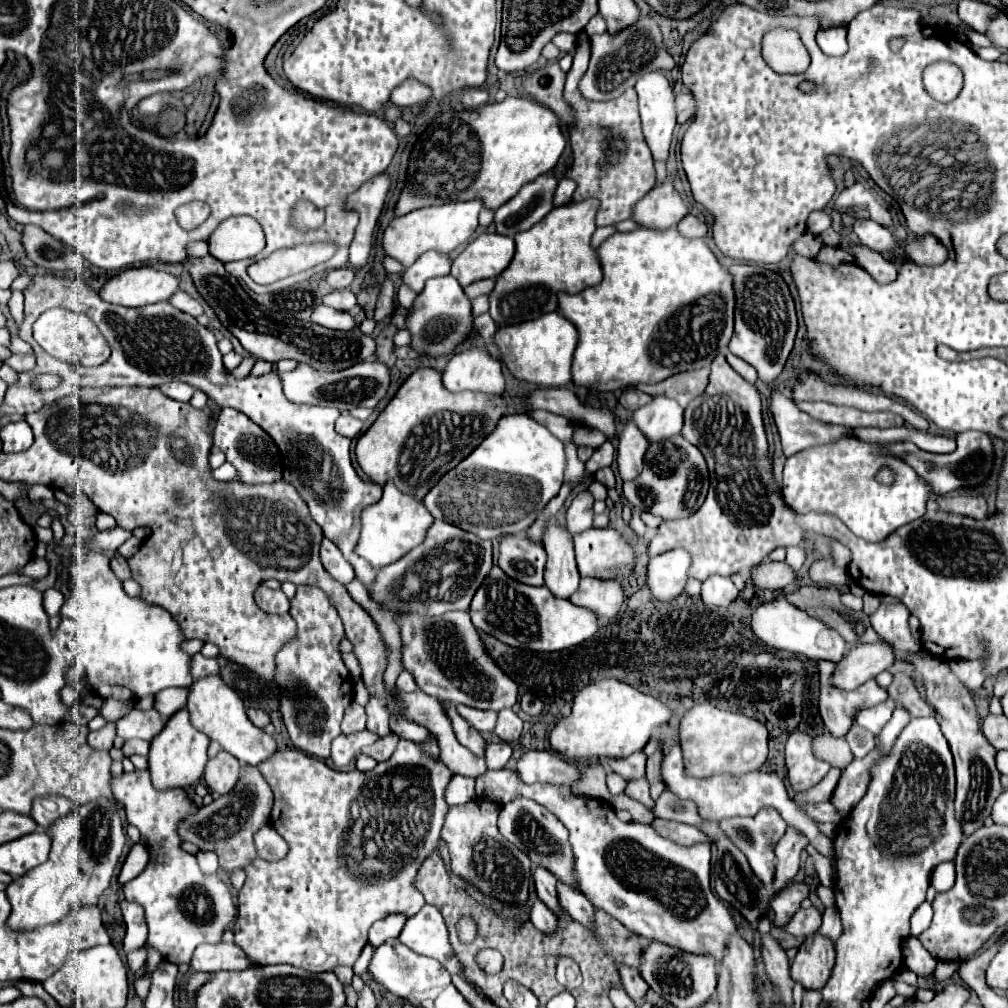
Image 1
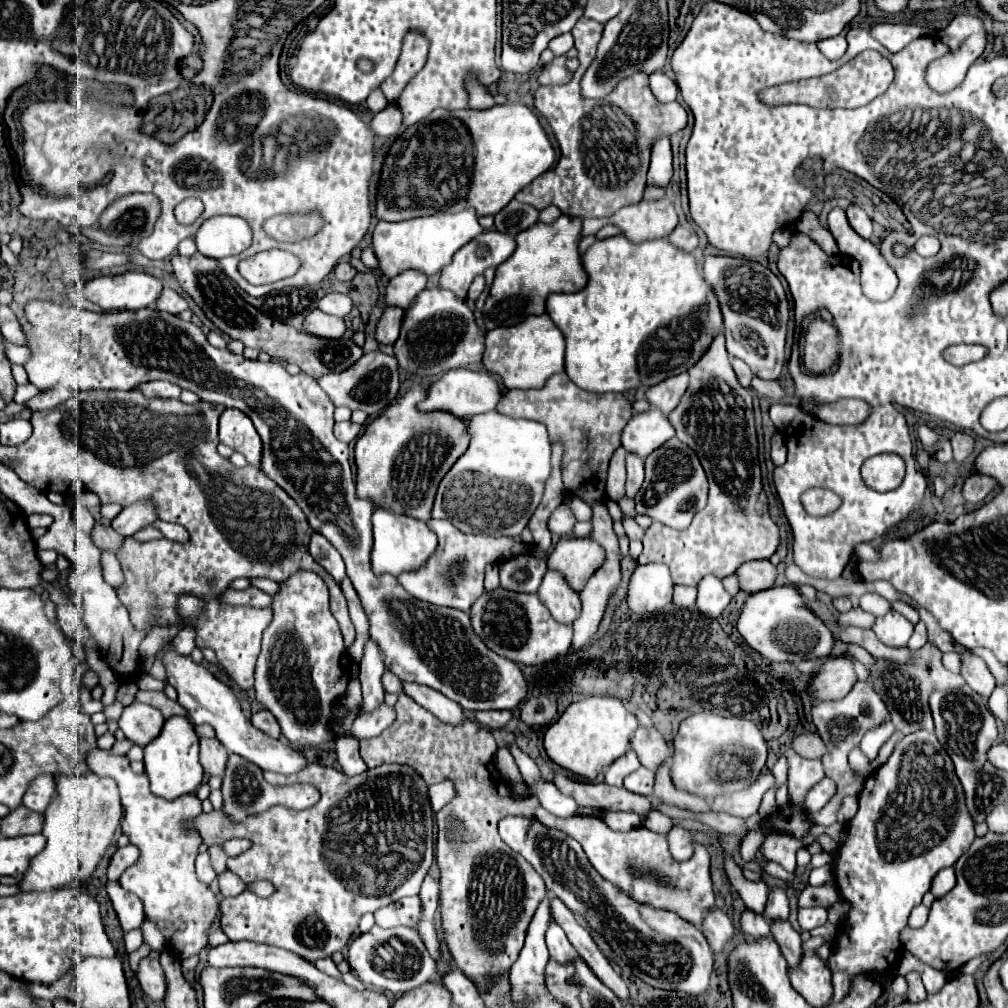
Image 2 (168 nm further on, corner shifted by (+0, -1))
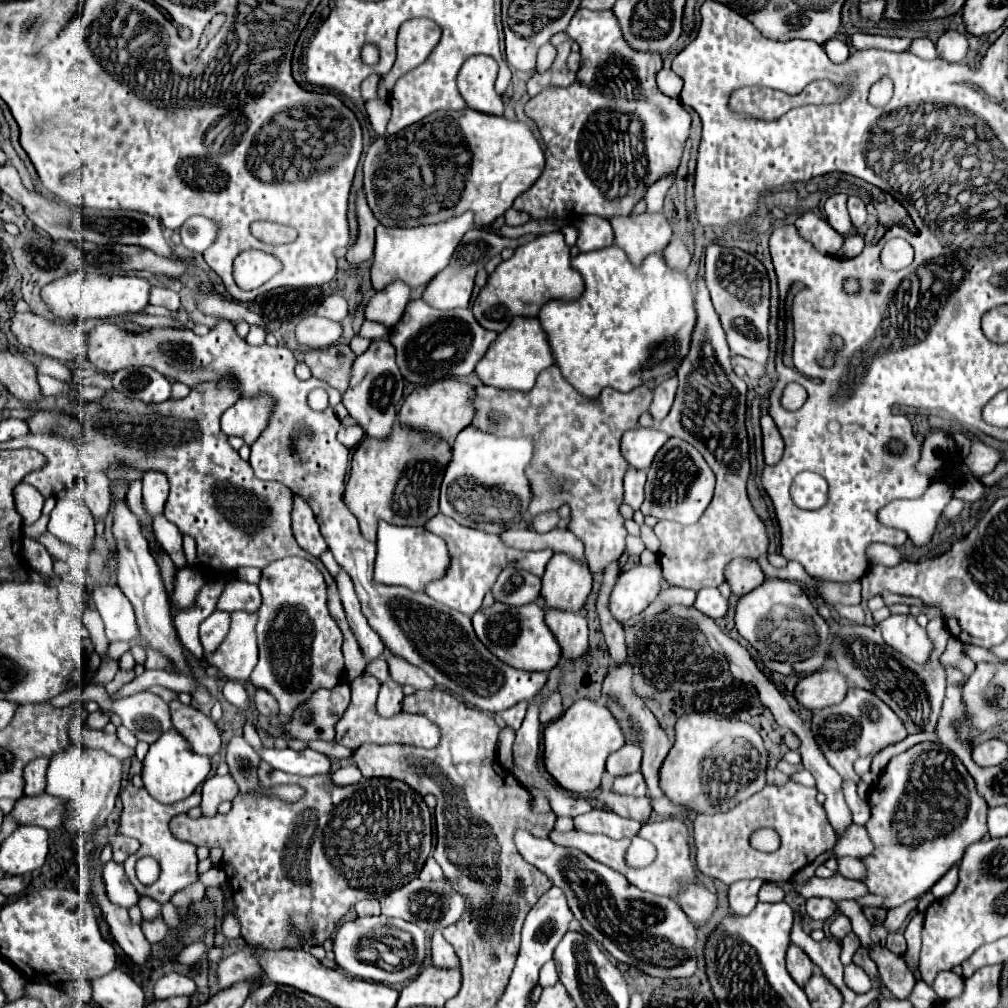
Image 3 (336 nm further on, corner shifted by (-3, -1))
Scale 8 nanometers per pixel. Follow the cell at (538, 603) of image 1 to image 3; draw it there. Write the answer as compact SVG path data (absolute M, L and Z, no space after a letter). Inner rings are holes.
M495 602L491 608L475 612L471 620L483 646L511 668L525 672L549 672L561 658L561 648L545 624L545 610L537 602L525 606Z

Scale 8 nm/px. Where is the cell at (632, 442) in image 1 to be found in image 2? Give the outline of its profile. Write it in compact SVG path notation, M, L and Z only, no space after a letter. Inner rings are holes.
M628 452L626 454L626 472L628 472L628 478L626 478L626 496L632 498L638 492L640 484L644 482L644 460L638 454Z

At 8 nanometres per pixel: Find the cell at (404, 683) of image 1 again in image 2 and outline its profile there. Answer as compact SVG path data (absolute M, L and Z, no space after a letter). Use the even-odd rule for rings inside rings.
M388 670L382 676L382 684L384 684L386 692L394 692L394 694L400 694L402 692L402 682L394 674L390 674Z

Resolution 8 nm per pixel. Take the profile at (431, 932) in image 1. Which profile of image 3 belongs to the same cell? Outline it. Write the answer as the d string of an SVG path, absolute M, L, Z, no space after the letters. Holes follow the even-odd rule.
M429 858L425 862L425 866L423 866L423 870L419 872L419 878L421 880L439 880L441 876L443 876L442 869L439 868L439 864L433 858Z

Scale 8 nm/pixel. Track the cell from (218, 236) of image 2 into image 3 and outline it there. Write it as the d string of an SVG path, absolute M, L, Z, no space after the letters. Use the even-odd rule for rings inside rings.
M191 216L179 228L183 246L197 252L197 254L203 254L209 248L209 244L215 242L215 232L217 232L215 222L207 220L205 216Z

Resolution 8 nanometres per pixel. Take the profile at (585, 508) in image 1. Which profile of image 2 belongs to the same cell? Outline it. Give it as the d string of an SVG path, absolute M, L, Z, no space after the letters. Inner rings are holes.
M564 504L558 506L558 508L552 512L550 520L548 520L550 532L554 532L554 534L558 534L558 536L568 536L568 534L572 532L574 524L576 524L576 518L574 518L572 510L570 510L568 506L564 506Z

